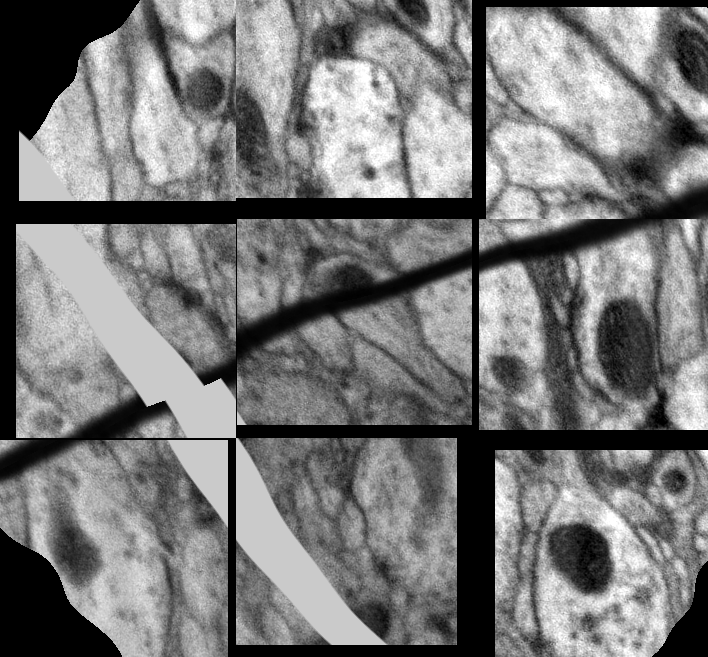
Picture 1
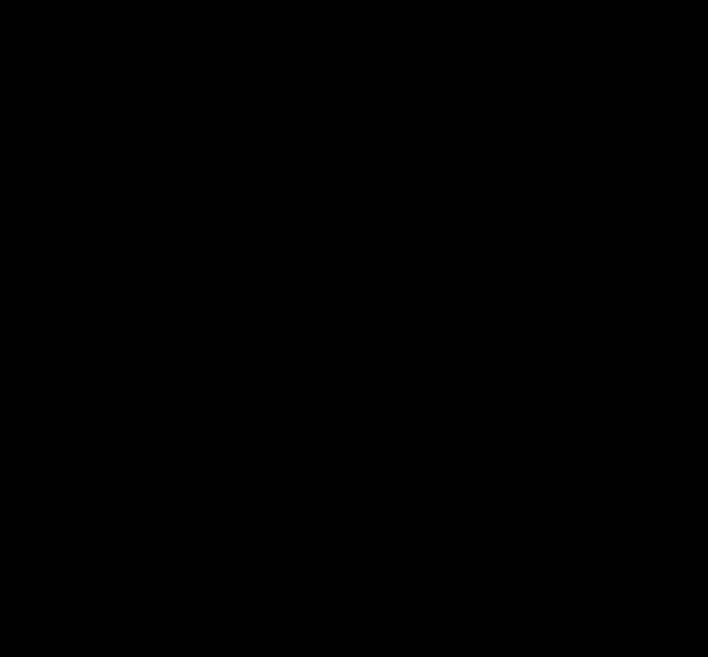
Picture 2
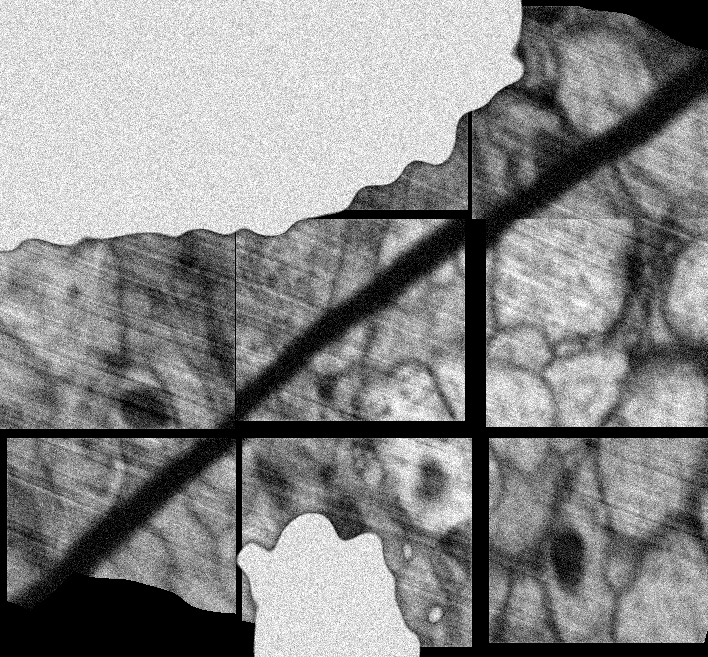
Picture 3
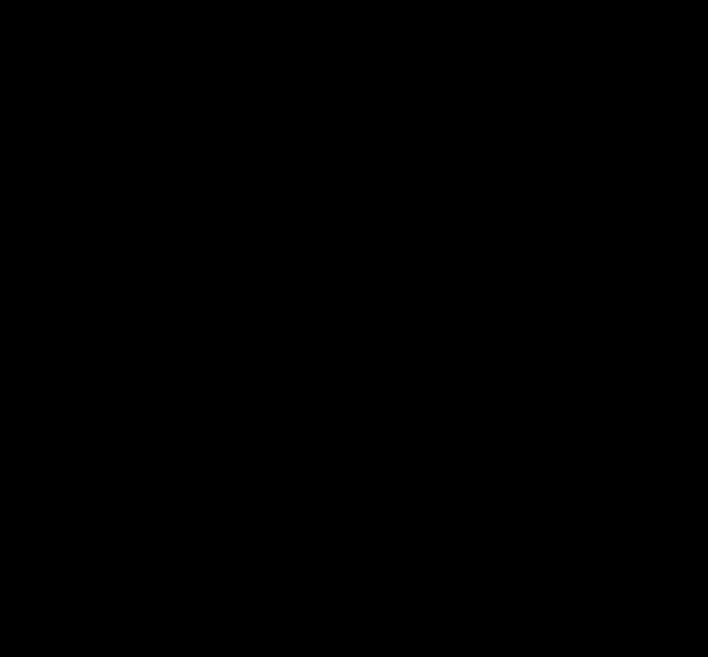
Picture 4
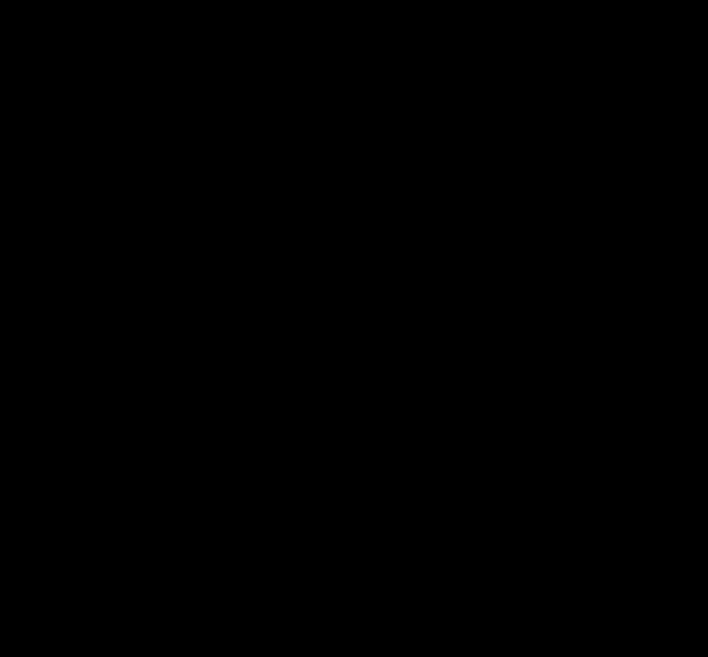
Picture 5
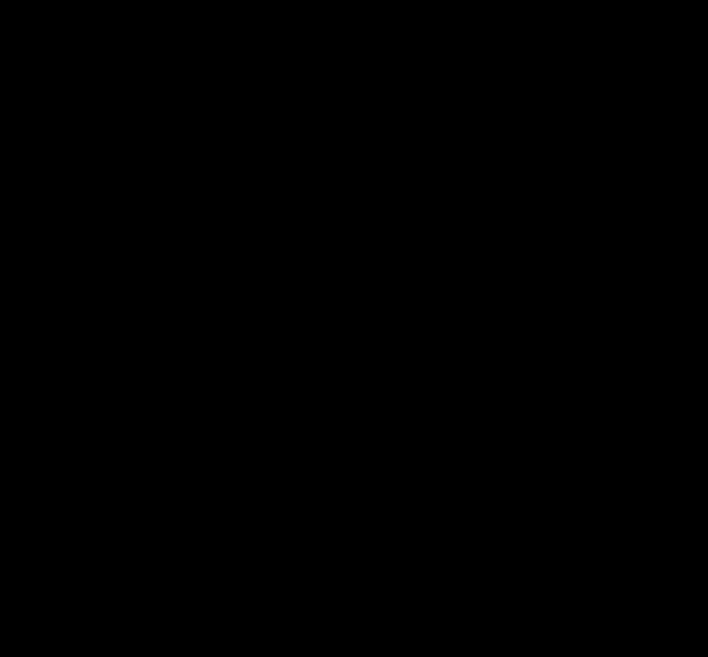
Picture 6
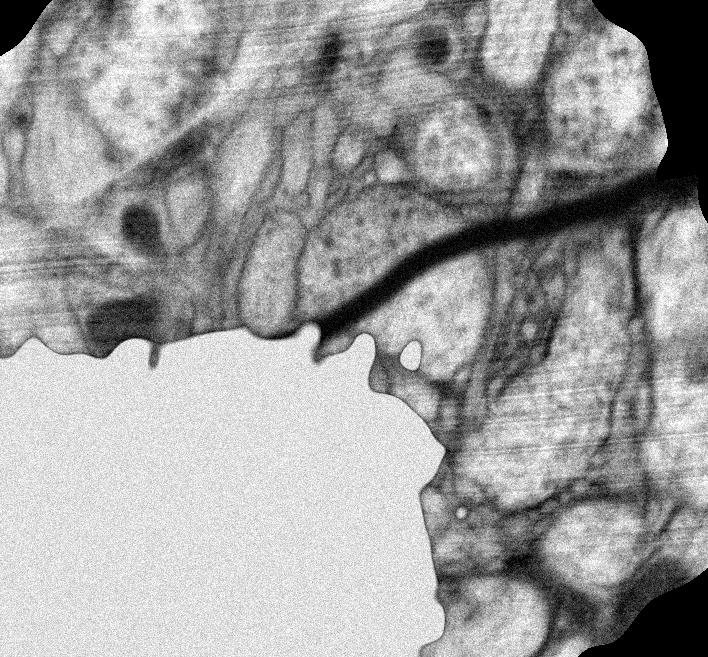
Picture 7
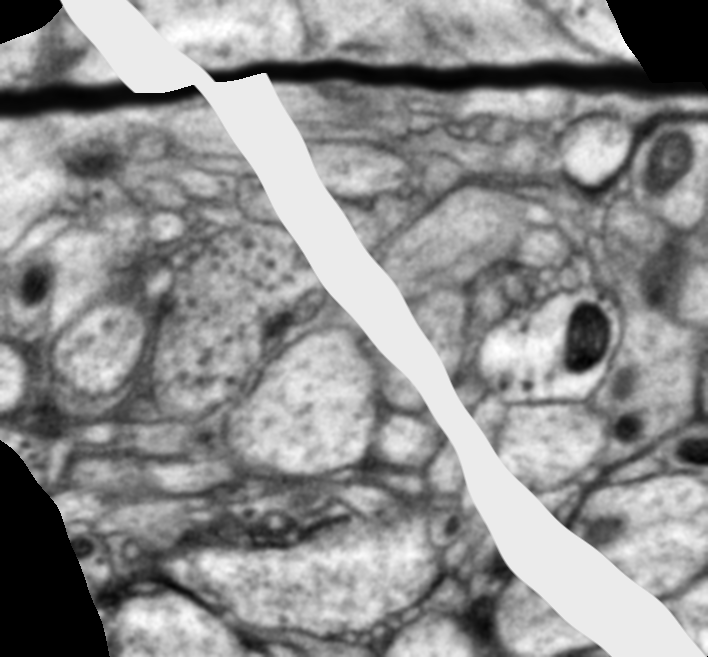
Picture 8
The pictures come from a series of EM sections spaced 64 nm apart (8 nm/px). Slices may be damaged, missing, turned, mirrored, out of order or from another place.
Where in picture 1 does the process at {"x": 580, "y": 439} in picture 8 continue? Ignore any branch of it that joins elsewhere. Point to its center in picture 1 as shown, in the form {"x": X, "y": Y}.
{"x": 445, "y": 150}

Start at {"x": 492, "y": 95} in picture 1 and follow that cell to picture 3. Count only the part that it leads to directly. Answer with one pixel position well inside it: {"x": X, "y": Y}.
{"x": 585, "y": 490}

